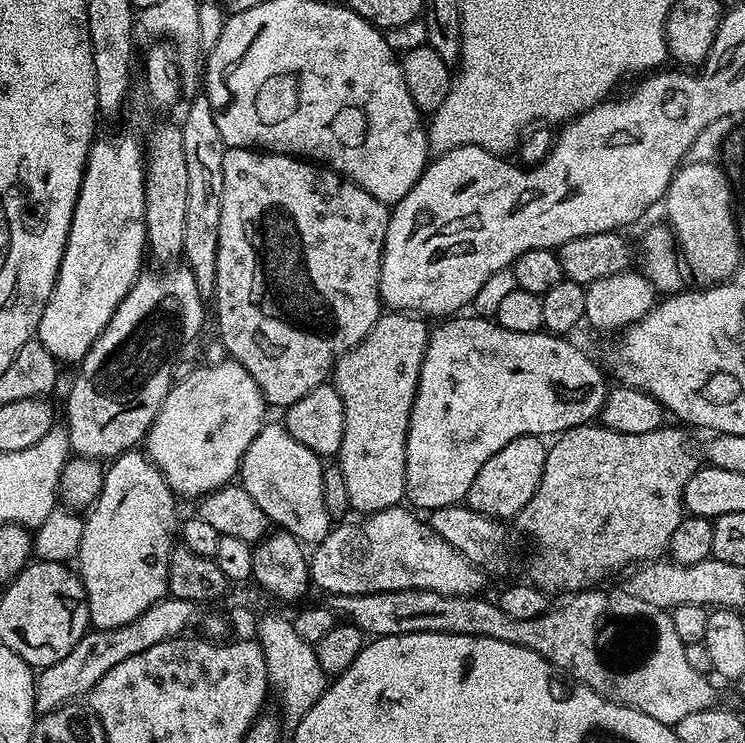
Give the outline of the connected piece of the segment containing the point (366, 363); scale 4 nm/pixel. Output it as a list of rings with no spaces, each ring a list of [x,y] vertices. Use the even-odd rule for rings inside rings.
[[[395,310],[385,311],[378,322],[366,334],[358,346],[338,358],[330,377],[342,398],[344,433],[338,453],[338,465],[349,490],[351,511],[356,514],[371,514],[387,508],[395,508],[405,499],[406,486],[406,440],[412,407],[418,390],[418,380],[426,346],[430,335],[429,325],[419,315]]]

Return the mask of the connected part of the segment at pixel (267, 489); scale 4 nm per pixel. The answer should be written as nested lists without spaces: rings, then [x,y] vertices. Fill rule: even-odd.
[[[268,422],[254,442],[250,442],[240,463],[238,480],[277,529],[288,532],[305,546],[315,546],[322,543],[330,531],[330,519],[323,502],[324,469],[321,457],[306,450],[298,438],[284,429],[283,423]]]

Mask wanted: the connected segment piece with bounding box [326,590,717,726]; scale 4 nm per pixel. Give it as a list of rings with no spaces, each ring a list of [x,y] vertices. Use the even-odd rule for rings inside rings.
[[[394,590],[362,596],[329,595],[326,604],[341,621],[353,624],[368,638],[445,632],[498,638],[498,642],[526,646],[526,650],[534,650],[534,654],[550,661],[553,669],[560,671],[561,668],[566,675],[573,676],[577,685],[592,688],[600,696],[622,706],[642,710],[642,714],[650,714],[650,718],[658,718],[658,722],[669,726],[682,722],[686,714],[698,714],[698,710],[706,710],[717,703],[716,692],[708,681],[709,677],[690,666],[682,638],[678,638],[678,633],[674,630],[671,611],[644,604],[642,598],[634,598],[627,592],[621,592],[615,604],[606,593],[596,591],[600,590],[577,592],[571,598],[565,599],[568,601],[561,608],[553,607],[538,618],[510,618],[510,614],[500,609],[495,599],[484,600],[483,595],[451,596],[434,594],[434,590]]]

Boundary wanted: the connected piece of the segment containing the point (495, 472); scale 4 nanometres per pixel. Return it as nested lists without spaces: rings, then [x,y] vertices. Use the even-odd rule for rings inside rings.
[[[523,436],[514,438],[514,442],[506,442],[506,446],[502,446],[502,450],[498,450],[482,470],[478,470],[478,478],[474,478],[474,486],[470,486],[466,497],[467,507],[494,516],[501,522],[507,521],[507,516],[517,517],[538,490],[547,452],[545,441],[539,436]]]

